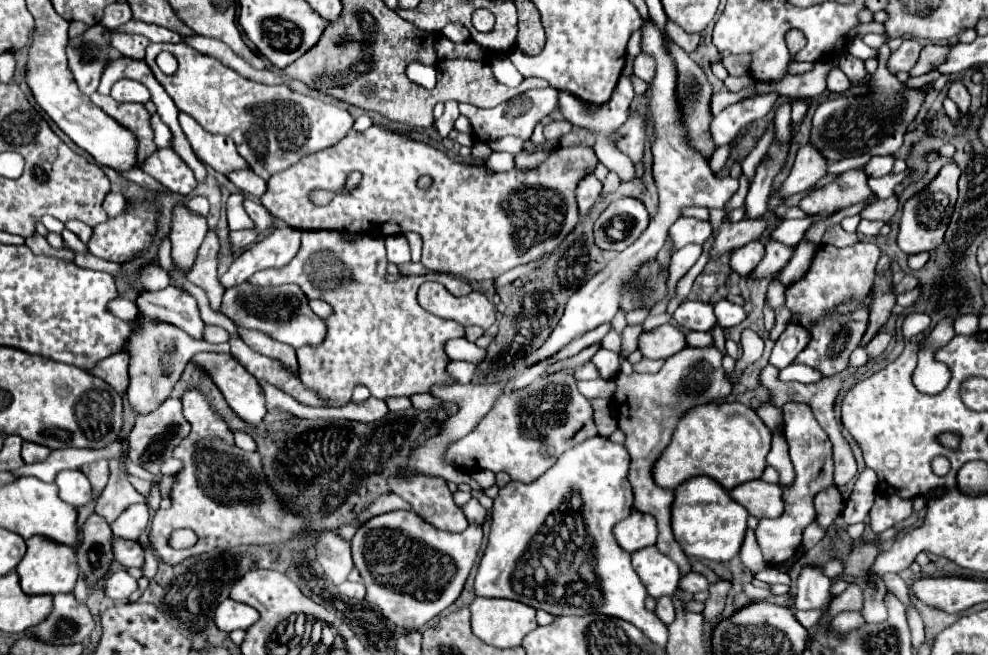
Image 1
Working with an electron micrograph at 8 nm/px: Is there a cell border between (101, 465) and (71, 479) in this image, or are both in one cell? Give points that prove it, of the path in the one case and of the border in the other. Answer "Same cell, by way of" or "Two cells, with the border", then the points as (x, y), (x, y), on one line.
Two cells, with the border (80, 469), (90, 479), (92, 490), (94, 493), (94, 500)

